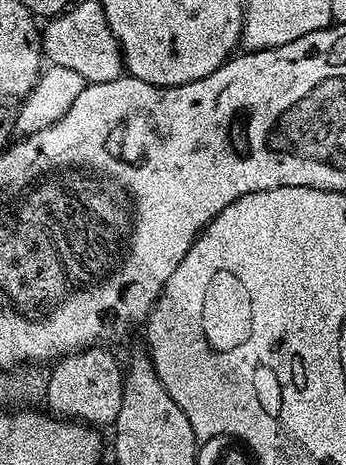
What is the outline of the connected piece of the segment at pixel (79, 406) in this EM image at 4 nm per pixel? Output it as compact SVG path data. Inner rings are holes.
M103 345L85 347L62 356L55 365L47 376L46 410L58 418L85 423L96 429L103 429L106 423L107 426L114 424L117 413L121 413L125 371L111 349Z

